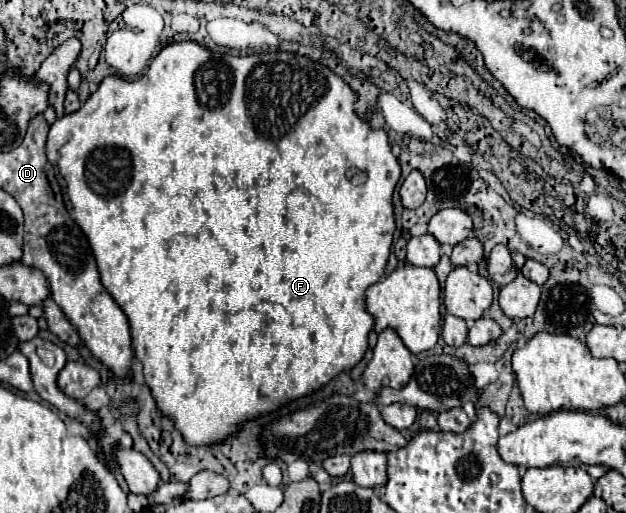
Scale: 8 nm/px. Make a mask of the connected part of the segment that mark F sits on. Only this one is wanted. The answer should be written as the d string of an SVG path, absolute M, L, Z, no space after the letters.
M181 41L181 43L171 43L167 45L147 67L145 75L139 79L123 79L123 77L105 77L103 83L99 85L99 89L81 105L79 111L65 115L61 119L57 119L51 129L49 129L49 137L47 137L47 157L51 163L55 163L59 167L61 177L67 183L67 211L69 215L75 219L75 223L81 227L81 231L85 233L95 261L97 261L97 269L101 275L101 283L103 287L111 293L111 297L117 301L117 305L123 309L123 313L129 319L131 325L131 335L133 335L133 351L135 357L141 361L143 365L143 375L145 375L145 383L151 389L151 395L155 397L155 403L159 407L159 411L163 415L167 415L173 423L175 429L183 435L187 445L217 445L223 443L225 439L229 439L231 435L235 435L245 421L263 417L279 407L283 407L285 403L299 399L299 397L307 397L309 393L325 387L333 377L337 377L341 371L349 371L353 369L365 355L367 351L367 337L371 333L373 327L373 319L371 315L365 311L365 289L373 283L377 283L383 273L385 273L385 265L389 259L389 251L391 251L391 239L393 239L393 231L395 231L395 217L393 217L393 203L391 203L391 195L393 189L401 177L401 167L397 157L391 153L391 145L387 139L385 131L373 131L369 127L367 121L363 121L361 117L357 117L353 105L357 101L357 95L351 91L351 87L337 77L329 67L315 63L307 57L299 57L293 53L283 53L281 51L281 61L279 61L279 51L273 53L261 53L261 55L247 55L247 57L231 57L227 53L213 53L201 45L197 45L195 41Z

